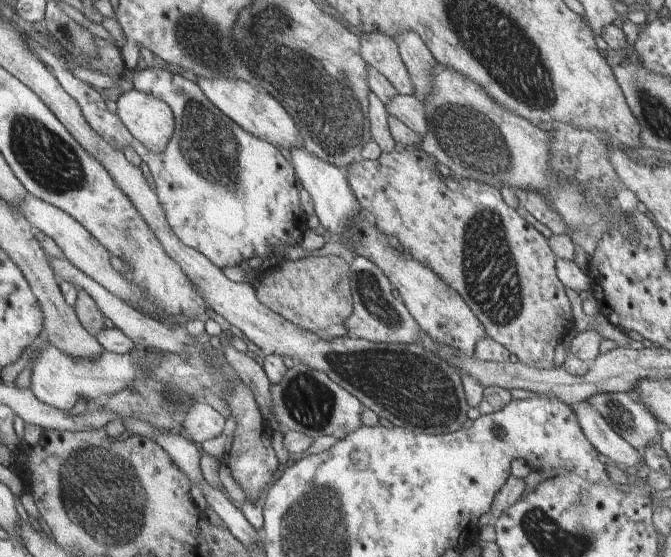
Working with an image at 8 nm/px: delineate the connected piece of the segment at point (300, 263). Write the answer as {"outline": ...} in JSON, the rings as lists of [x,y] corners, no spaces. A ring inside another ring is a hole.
{"outline":[[[326,255],[306,256],[306,258],[295,261],[284,259],[280,270],[264,276],[260,281],[257,280],[254,287],[260,302],[271,307],[276,314],[283,315],[288,322],[295,323],[302,330],[308,330],[316,338],[330,341],[348,335],[344,322],[352,314],[355,306],[352,305],[352,292],[350,291],[350,265],[342,257]]]}

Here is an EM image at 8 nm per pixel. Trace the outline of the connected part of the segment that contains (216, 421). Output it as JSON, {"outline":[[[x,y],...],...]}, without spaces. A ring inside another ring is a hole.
{"outline":[[[203,400],[187,406],[182,416],[182,424],[186,434],[194,442],[202,444],[222,434],[224,416],[220,412],[216,412],[210,404]]]}

